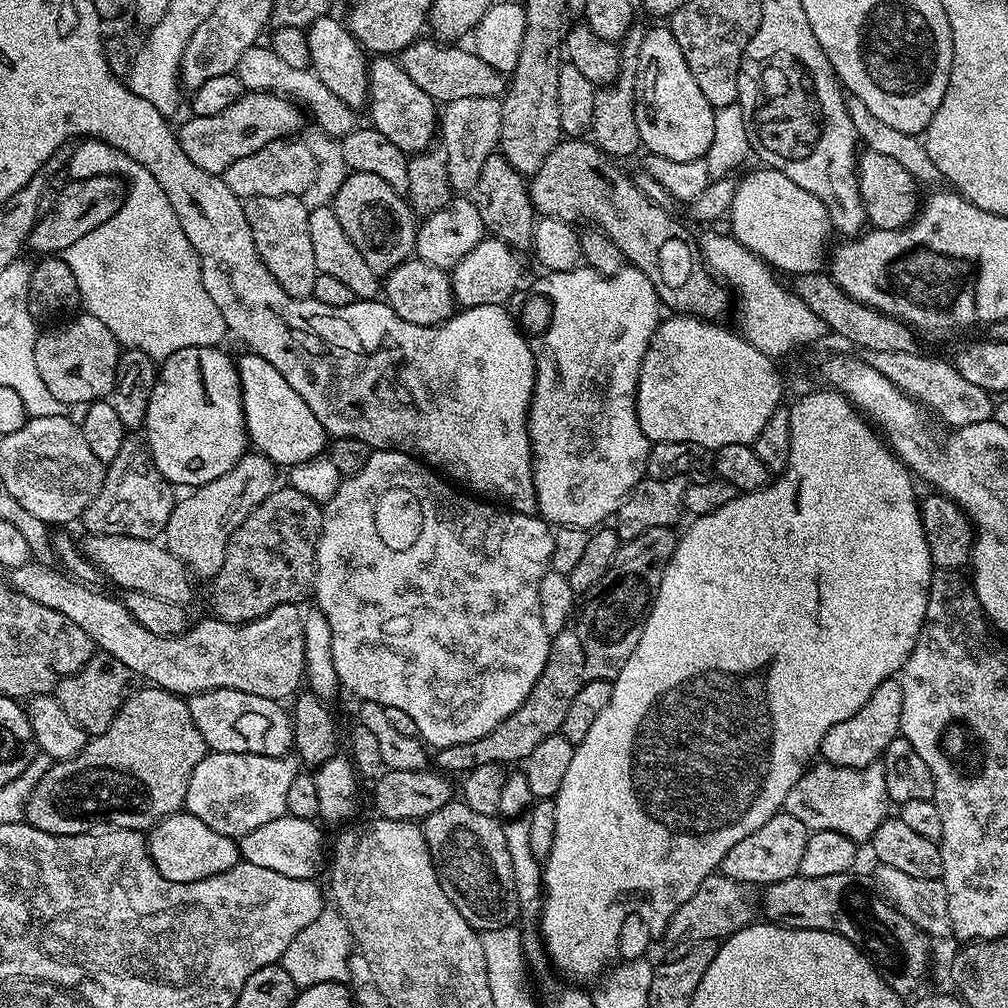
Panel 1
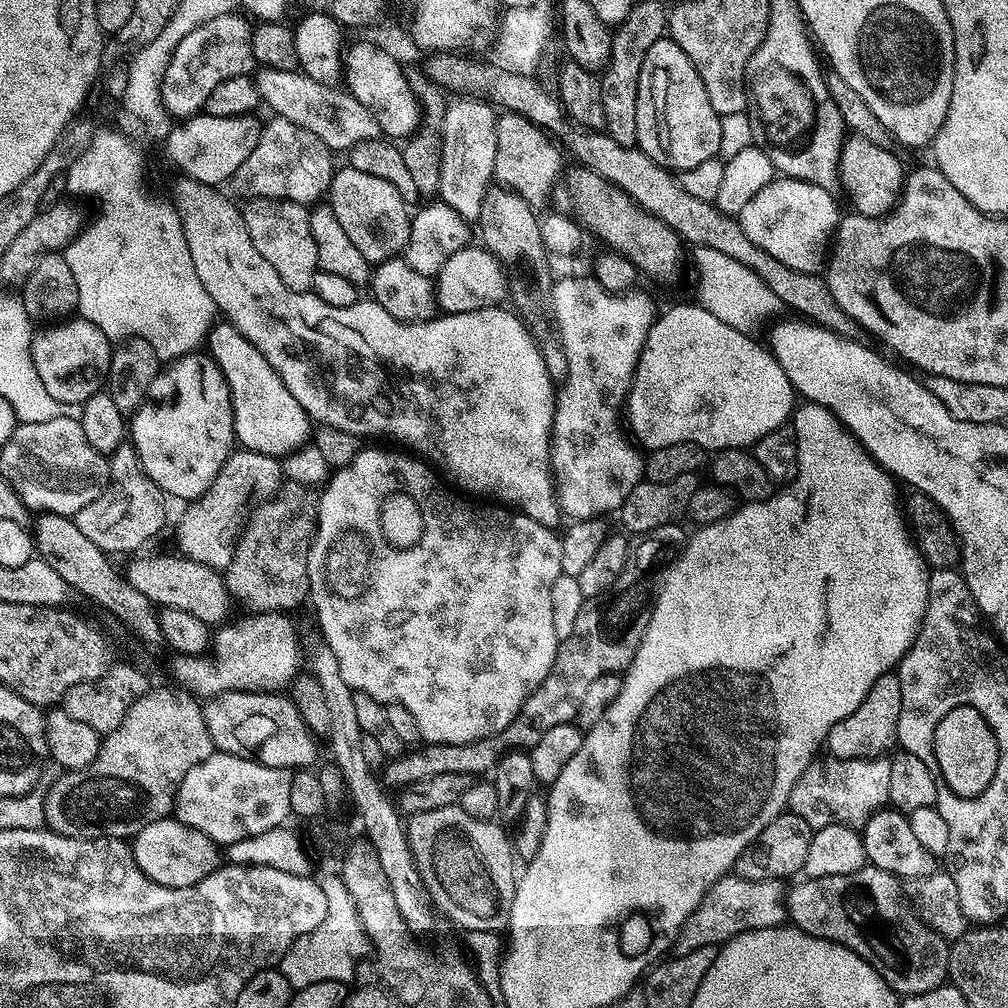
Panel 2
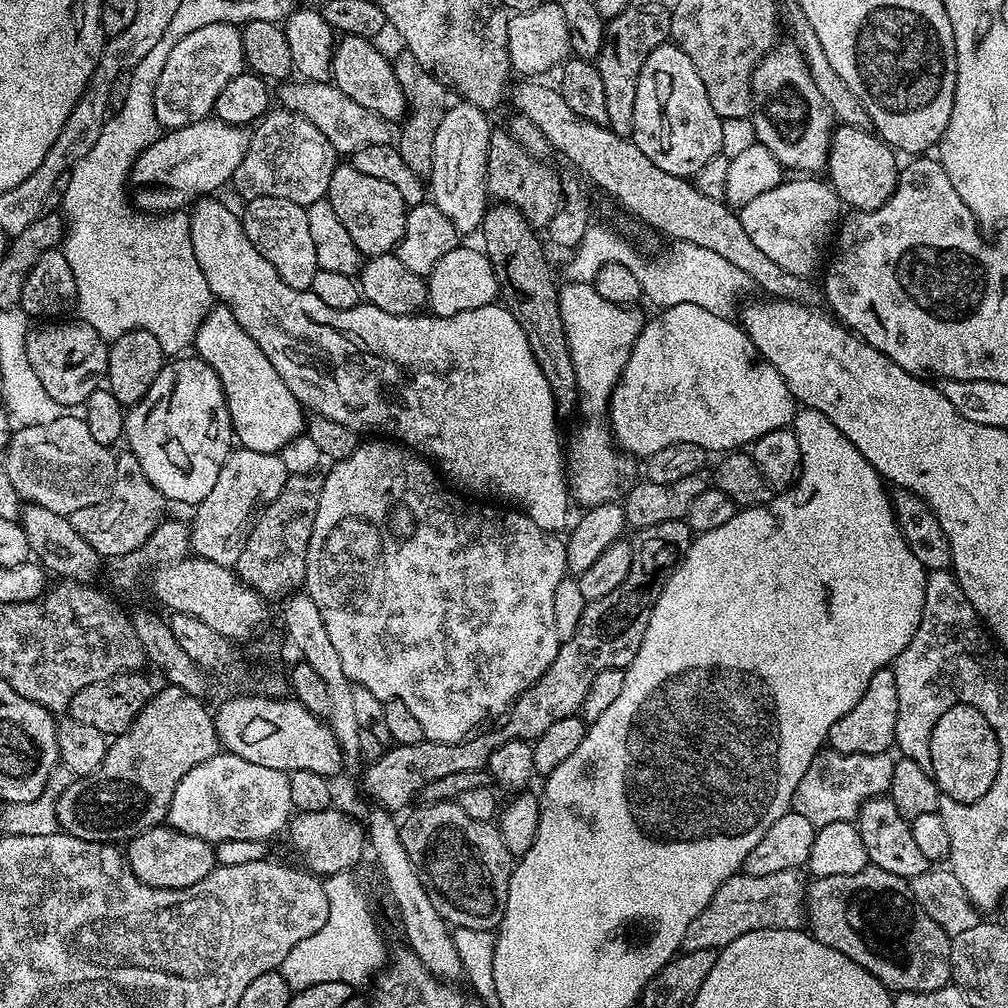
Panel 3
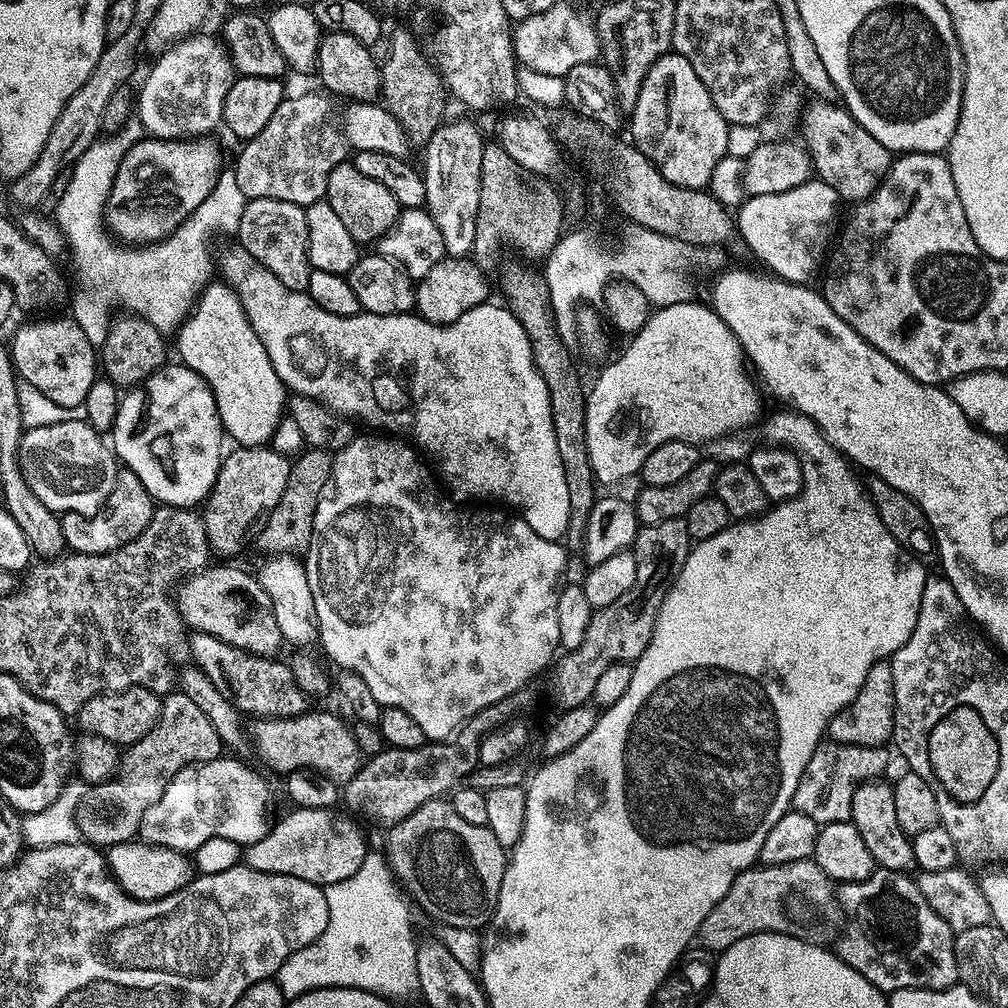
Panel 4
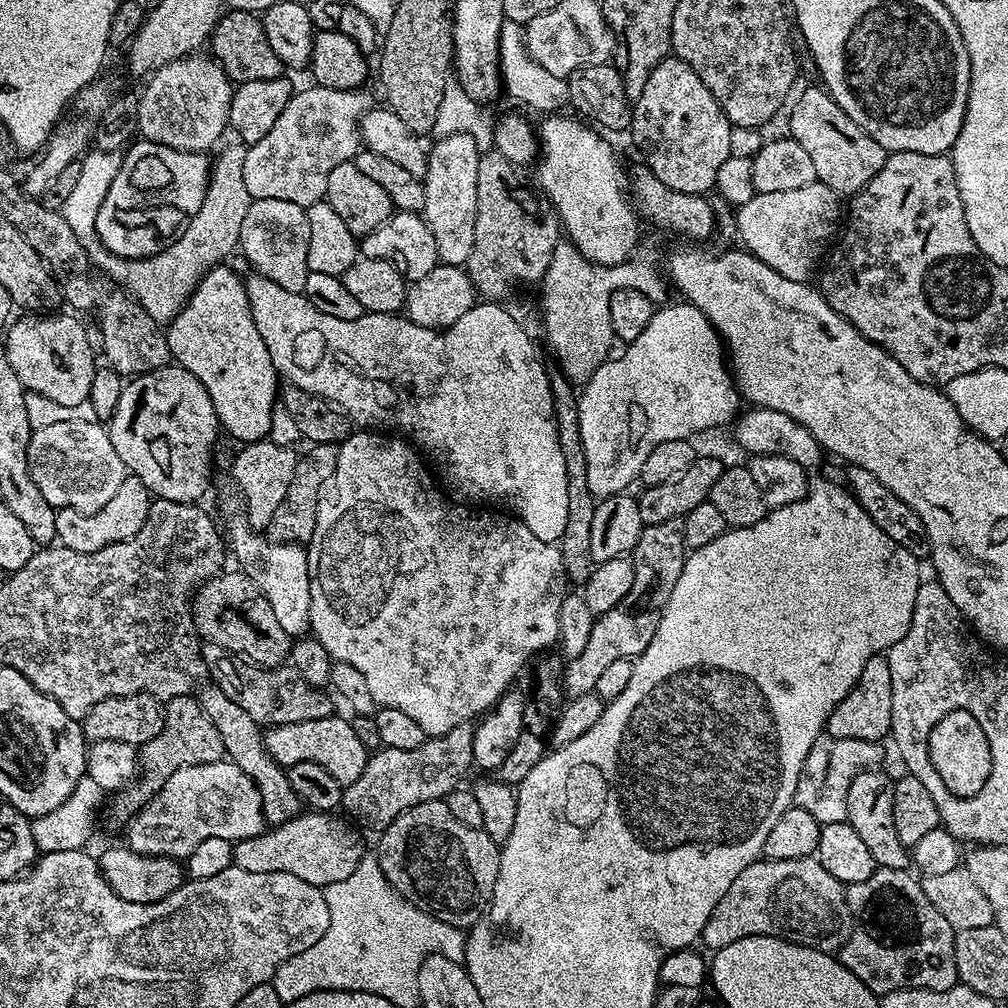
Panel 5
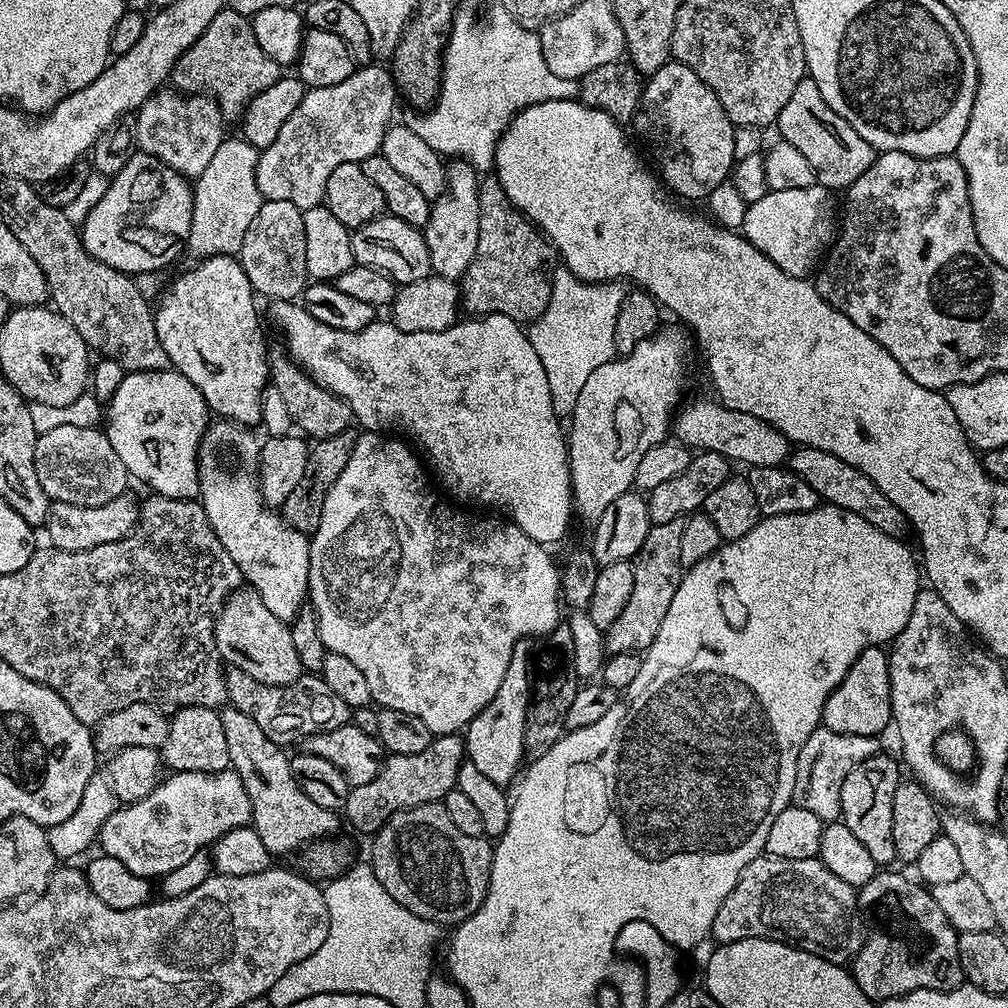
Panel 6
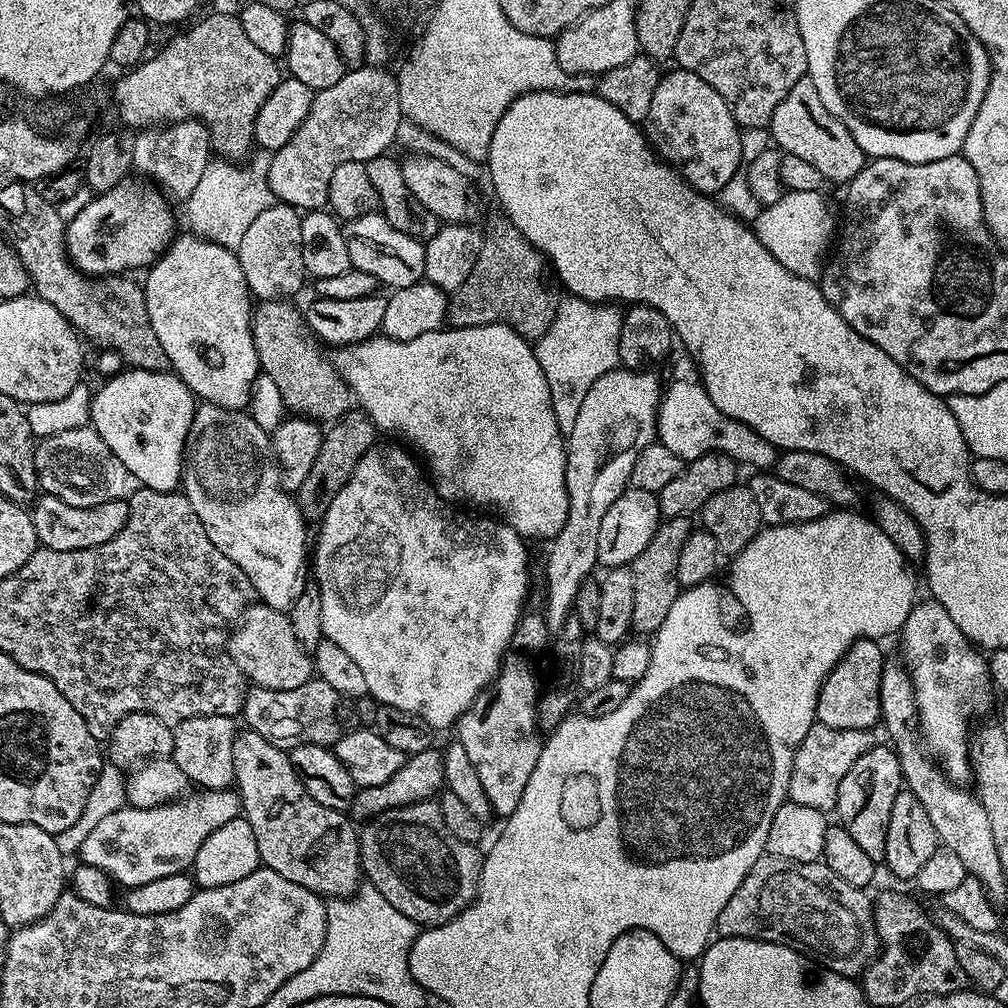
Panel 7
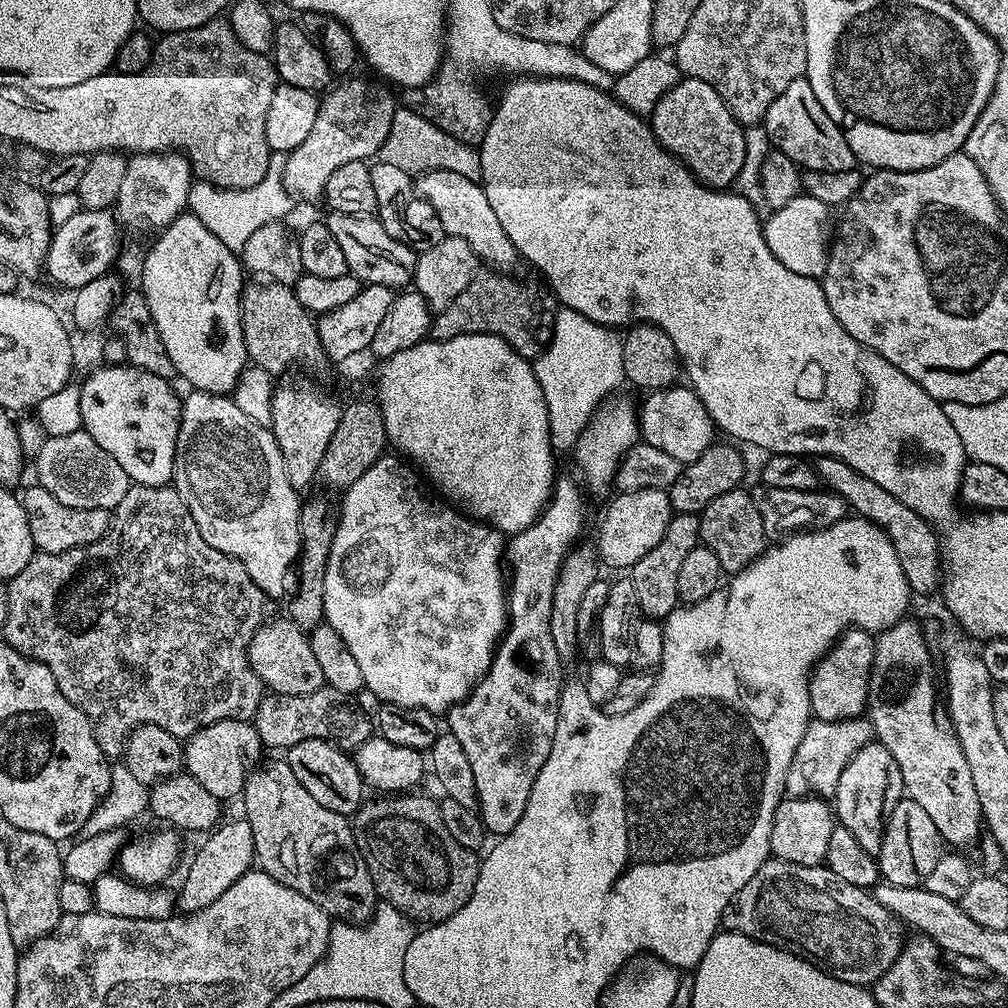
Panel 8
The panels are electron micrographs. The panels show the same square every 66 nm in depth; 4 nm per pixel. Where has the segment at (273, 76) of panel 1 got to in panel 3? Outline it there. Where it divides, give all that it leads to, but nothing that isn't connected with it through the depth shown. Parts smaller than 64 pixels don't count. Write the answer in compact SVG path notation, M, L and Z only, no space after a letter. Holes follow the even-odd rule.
M299 82L288 84L280 92L279 102L285 109L298 113L308 119L330 140L338 154L351 154L362 146L378 146L391 144L394 140L394 128L378 114L366 110L366 106L358 106L354 98L342 94L332 82Z

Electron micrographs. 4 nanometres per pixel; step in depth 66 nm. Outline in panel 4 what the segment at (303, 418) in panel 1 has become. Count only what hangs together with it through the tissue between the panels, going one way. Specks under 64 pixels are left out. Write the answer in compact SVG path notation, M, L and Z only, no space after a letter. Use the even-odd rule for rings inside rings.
M223 282L209 283L192 315L180 325L176 338L176 348L180 351L179 359L185 366L199 373L210 386L225 433L231 439L233 436L237 445L246 448L267 445L278 430L280 421L285 419L286 389L282 378L278 378L274 370L274 362L270 362L270 354L266 354L266 346L262 346L258 334L254 334L254 326L250 326L242 310L242 302L238 302L231 286Z

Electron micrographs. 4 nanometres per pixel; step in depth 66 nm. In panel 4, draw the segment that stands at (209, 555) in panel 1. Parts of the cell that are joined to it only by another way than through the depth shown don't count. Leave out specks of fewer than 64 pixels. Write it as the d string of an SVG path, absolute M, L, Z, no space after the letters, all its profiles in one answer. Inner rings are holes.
M270 446L233 449L221 459L212 491L202 504L209 549L220 556L236 556L243 550L252 523L278 506L292 469L289 457L278 454Z

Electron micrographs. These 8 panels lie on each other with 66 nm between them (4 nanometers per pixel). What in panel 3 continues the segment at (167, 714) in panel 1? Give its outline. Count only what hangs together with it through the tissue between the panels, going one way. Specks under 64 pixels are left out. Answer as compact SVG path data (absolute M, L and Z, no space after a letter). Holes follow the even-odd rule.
M102 762L102 770L91 772L88 776L73 779L71 782L73 784L66 785L64 793L61 791L56 797L56 823L59 831L66 832L74 838L94 838L94 842L102 842L102 838L107 838L109 842L127 842L147 828L157 827L168 815L168 807L156 804L154 794L144 790L140 786L140 780L136 782L128 778L110 776L106 772L106 762Z

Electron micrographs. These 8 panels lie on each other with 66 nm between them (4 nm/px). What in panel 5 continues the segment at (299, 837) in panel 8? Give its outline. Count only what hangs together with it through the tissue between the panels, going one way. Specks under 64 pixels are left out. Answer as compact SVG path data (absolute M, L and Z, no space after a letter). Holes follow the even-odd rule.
M208 682L203 688L204 693L199 693L198 696L202 710L206 710L210 722L214 722L222 738L225 757L239 766L258 788L265 825L277 826L299 816L302 812L302 801L298 798L298 794L294 794L288 781L287 771L281 768L278 762L274 762L274 758L268 753L261 725L256 724L254 718L250 718L250 714L242 710L242 706L230 702L230 698L226 698L226 694L222 694L222 690L215 684Z

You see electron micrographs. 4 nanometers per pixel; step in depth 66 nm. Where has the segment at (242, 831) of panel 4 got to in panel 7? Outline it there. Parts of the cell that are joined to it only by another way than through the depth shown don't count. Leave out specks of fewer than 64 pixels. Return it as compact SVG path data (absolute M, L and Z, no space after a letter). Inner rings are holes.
M207 789L181 797L162 806L140 808L125 806L94 826L78 853L79 861L111 876L125 889L140 888L176 872L187 871L202 842L220 826L239 817L239 795L231 789Z

